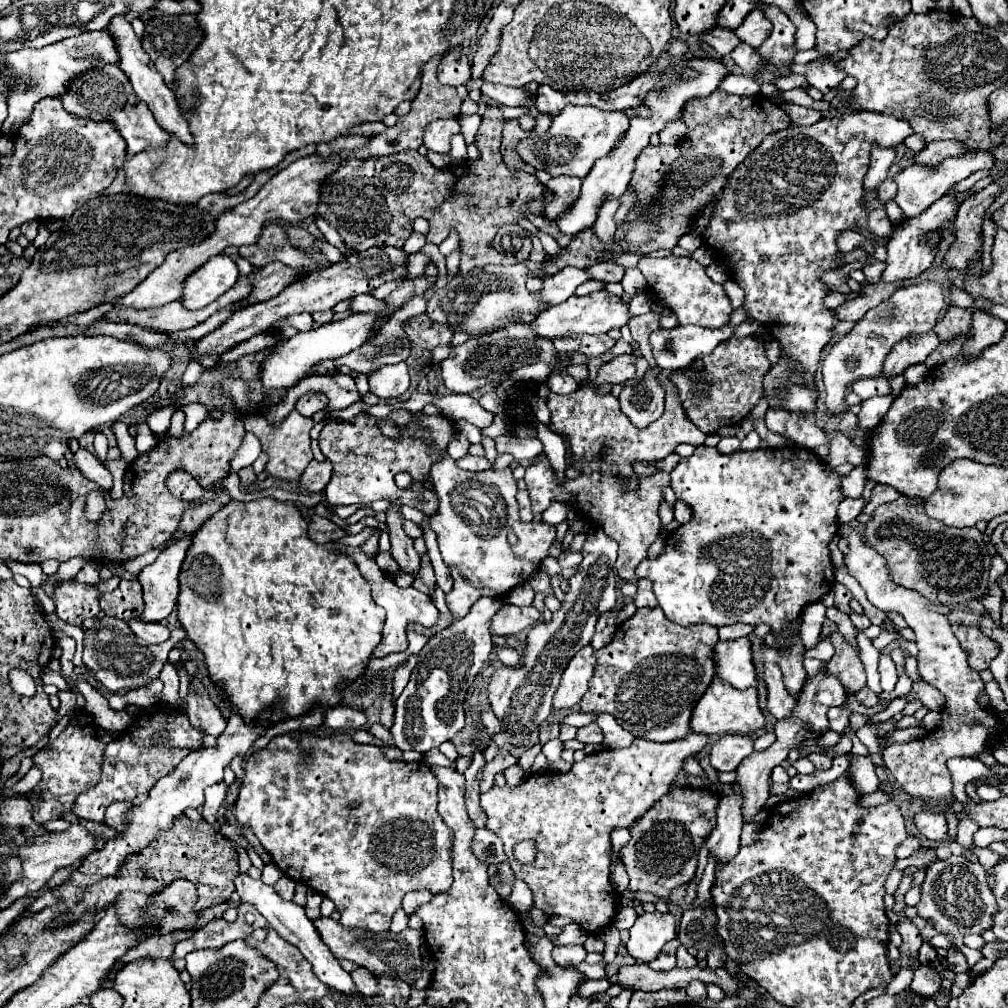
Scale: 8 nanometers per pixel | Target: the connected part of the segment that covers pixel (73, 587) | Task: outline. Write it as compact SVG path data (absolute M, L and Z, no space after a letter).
M71 581L67 585L55 587L55 605L61 621L71 625L81 625L83 619L95 618L101 611L99 597L101 593L94 585Z

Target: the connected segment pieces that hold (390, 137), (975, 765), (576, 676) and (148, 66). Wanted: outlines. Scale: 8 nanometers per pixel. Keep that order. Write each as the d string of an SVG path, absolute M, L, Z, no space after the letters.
M445 53L441 55L435 55L433 61L429 61L425 67L423 67L423 73L421 73L421 91L419 95L413 99L411 103L411 111L403 117L397 119L397 123L393 127L387 127L383 133L379 135L373 135L369 139L367 145L363 147L357 147L351 155L357 157L357 159L369 159L369 157L385 157L385 155L391 155L391 153L399 153L399 151L405 151L405 149L419 149L423 145L423 131L425 127L435 121L435 119L457 119L459 117L459 107L461 107L461 99L455 91L455 87L445 87L439 83L437 79L437 65L441 61Z
M953 757L947 761L947 767L953 777L953 794L955 799L963 803L964 806L971 803L972 799L964 794L965 783L975 781L979 777L985 777L989 771L979 759L971 757Z
M591 645L583 647L563 671L561 683L553 695L553 709L565 711L575 707L587 693L587 681L595 673L595 651Z
M119 15L119 17L115 17L115 19L109 23L109 33L113 35L113 39L115 39L115 43L117 43L117 49L119 49L119 57L121 57L121 63L119 63L119 65L121 65L121 71L129 77L135 95L137 95L139 99L143 99L143 101L149 105L151 113L157 117L157 123L159 123L167 133L177 135L177 139L183 141L185 145L193 145L193 137L191 137L191 133L189 133L189 123L185 121L183 113L181 113L179 107L177 107L175 93L165 85L161 73L157 73L153 61L151 61L149 55L143 51L141 41L137 39L137 35L135 35L131 23L125 19L125 15Z

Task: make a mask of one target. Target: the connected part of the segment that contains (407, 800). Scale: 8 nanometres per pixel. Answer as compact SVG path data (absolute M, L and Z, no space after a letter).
M331 733L329 737L315 737L315 735L281 735L273 737L269 745L255 755L249 757L245 765L245 777L241 783L241 793L235 805L235 819L241 825L251 827L255 837L261 841L261 845L269 851L273 857L273 863L293 879L295 883L303 883L317 893L329 897L337 911L341 913L339 922L345 927L363 927L367 931L387 931L391 925L391 917L401 907L401 899L409 891L417 889L431 889L435 895L445 893L451 883L451 847L453 847L453 833L449 833L449 827L443 823L443 819L437 813L437 777L425 763L405 763L405 761L387 761L383 757L383 749L377 745L357 745L351 741L347 733Z

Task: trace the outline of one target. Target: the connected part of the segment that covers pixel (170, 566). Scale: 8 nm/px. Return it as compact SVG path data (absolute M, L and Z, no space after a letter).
M193 533L169 543L159 557L139 573L145 599L145 611L141 615L143 621L163 621L173 611L179 593L177 577L191 545L191 537Z

